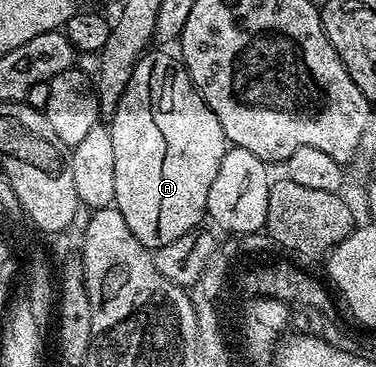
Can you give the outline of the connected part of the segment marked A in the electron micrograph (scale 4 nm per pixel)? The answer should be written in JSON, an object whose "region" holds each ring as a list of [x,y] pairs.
{"region":[[[169,50],[153,51],[146,51],[142,55],[141,61],[135,66],[135,70],[131,74],[131,82],[127,82],[127,90],[108,125],[111,146],[115,146],[115,198],[113,204],[119,210],[119,214],[123,214],[123,222],[127,222],[131,234],[135,234],[135,238],[139,238],[141,245],[150,250],[159,246],[167,246],[167,242],[175,242],[175,238],[183,238],[183,234],[194,231],[200,225],[197,223],[201,219],[203,221],[206,219],[207,190],[211,190],[211,182],[215,182],[215,174],[219,174],[219,162],[223,162],[223,154],[227,147],[225,131],[223,126],[219,126],[219,118],[215,118],[211,106],[207,106],[207,102],[200,96],[199,90],[193,87],[193,79],[189,77],[184,63],[174,53],[173,57]]]}

